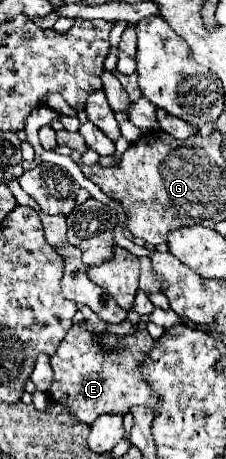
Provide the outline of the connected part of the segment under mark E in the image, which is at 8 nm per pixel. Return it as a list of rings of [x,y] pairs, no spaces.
[[[86,322],[72,326],[62,340],[58,352],[50,358],[54,368],[54,382],[48,390],[50,398],[68,408],[84,424],[92,424],[104,412],[128,414],[134,406],[144,406],[152,412],[160,406],[160,396],[142,378],[142,364],[152,350],[152,336],[146,330],[146,322],[140,322],[128,336],[118,334],[94,334],[88,332]]]

